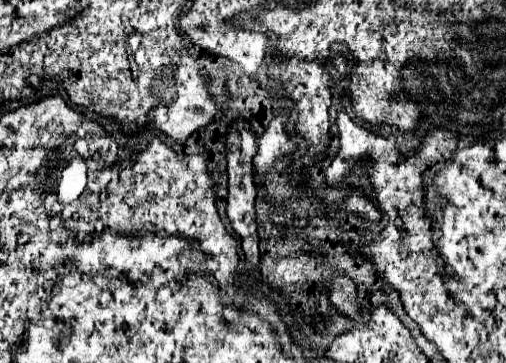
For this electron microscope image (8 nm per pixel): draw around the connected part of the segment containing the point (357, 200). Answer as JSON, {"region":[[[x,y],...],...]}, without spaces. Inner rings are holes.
{"region":[[[361,193],[351,195],[351,197],[345,201],[345,207],[347,207],[347,211],[353,211],[353,213],[357,213],[357,215],[363,215],[363,217],[369,219],[369,221],[379,221],[377,211],[373,211],[373,203],[369,203]]]}

